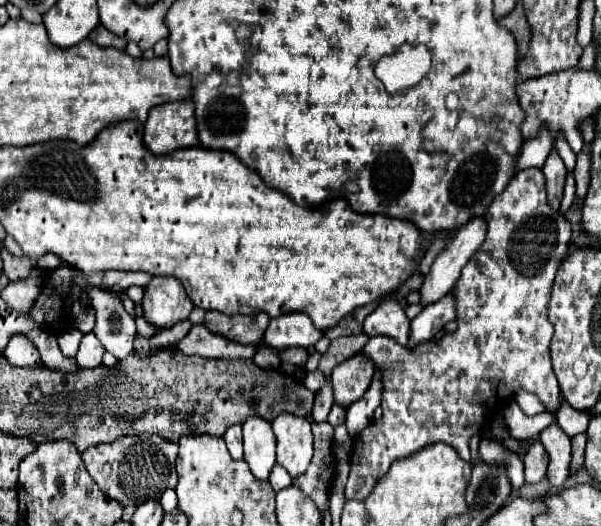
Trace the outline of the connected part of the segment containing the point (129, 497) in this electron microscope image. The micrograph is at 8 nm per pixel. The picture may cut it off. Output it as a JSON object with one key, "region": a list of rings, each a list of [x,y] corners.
{"region":[[[158,435],[122,437],[112,443],[90,447],[82,453],[84,465],[98,487],[120,505],[138,505],[148,499],[158,499],[164,489],[174,489],[178,483],[174,471],[174,459],[178,455],[178,443],[170,443]]]}

